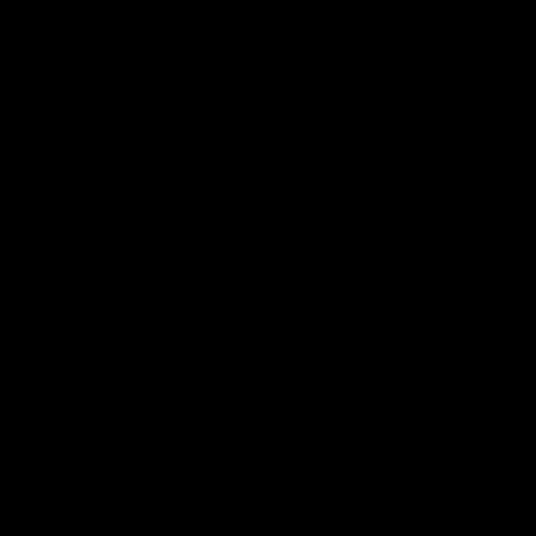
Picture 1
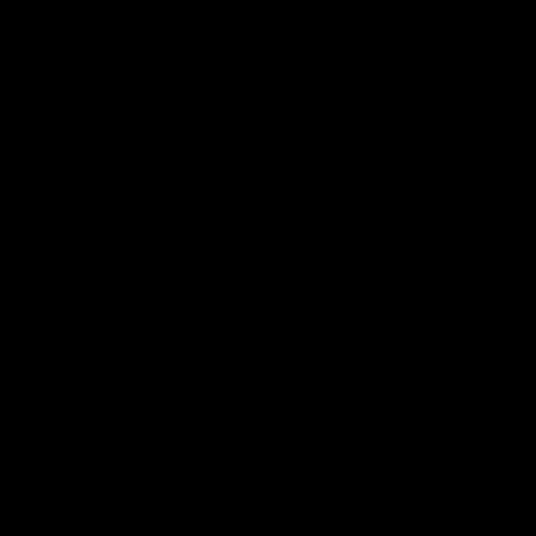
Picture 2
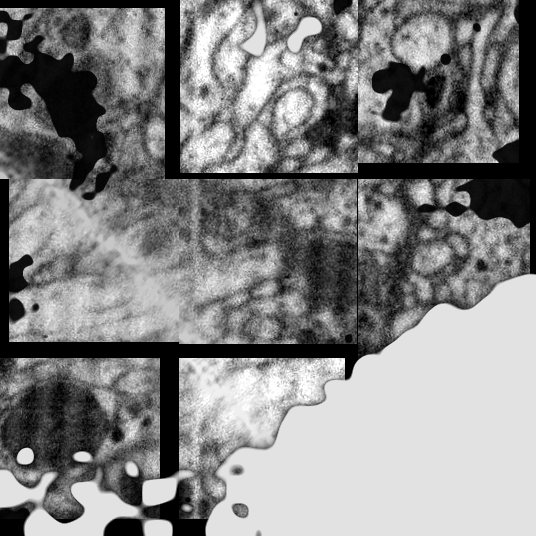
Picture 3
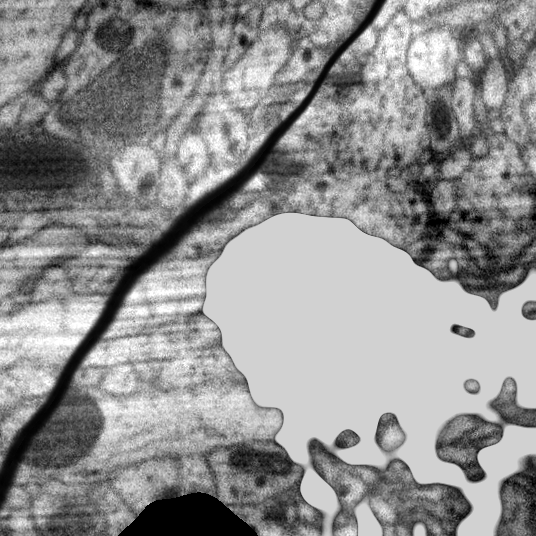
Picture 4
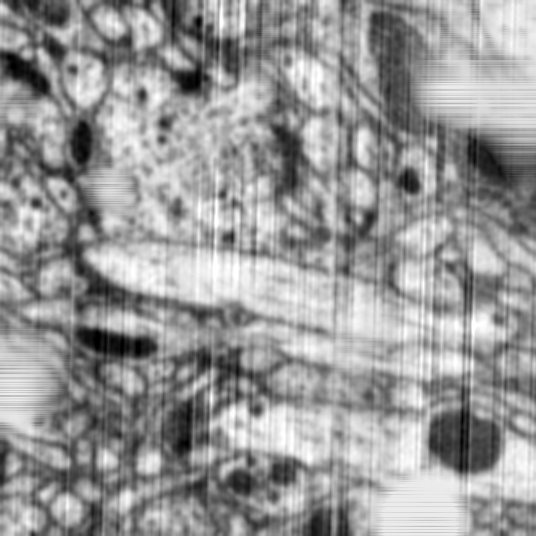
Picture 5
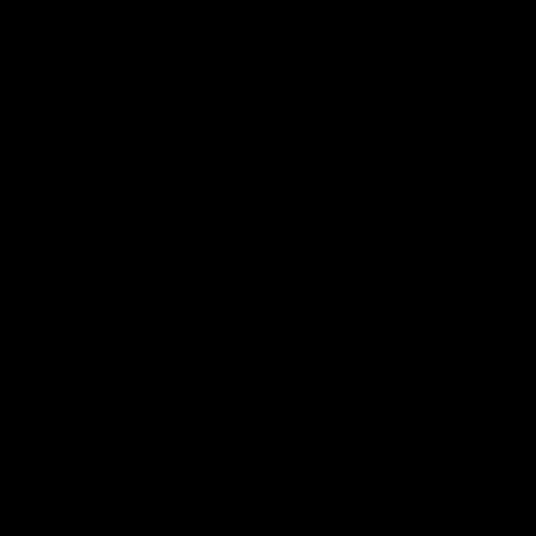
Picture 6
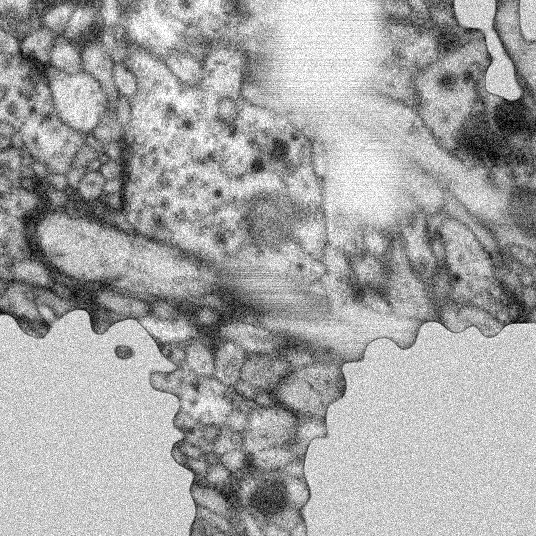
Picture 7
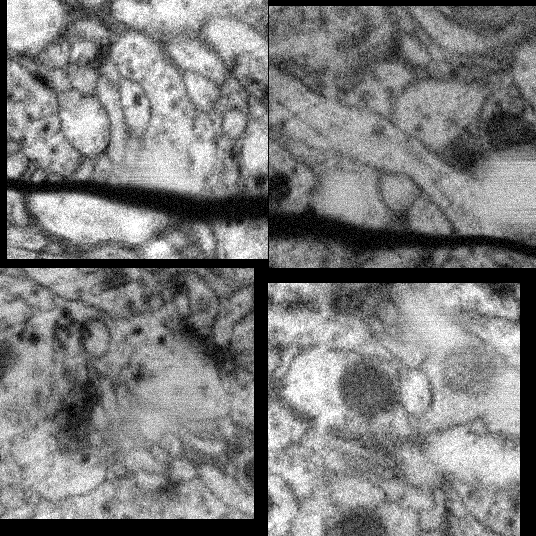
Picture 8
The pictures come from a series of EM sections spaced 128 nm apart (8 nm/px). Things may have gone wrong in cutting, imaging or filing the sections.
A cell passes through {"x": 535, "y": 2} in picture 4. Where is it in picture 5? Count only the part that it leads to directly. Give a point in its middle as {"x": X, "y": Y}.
{"x": 9, "y": 39}

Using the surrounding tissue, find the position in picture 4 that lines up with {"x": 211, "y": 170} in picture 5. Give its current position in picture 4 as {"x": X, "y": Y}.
{"x": 315, "y": 163}

